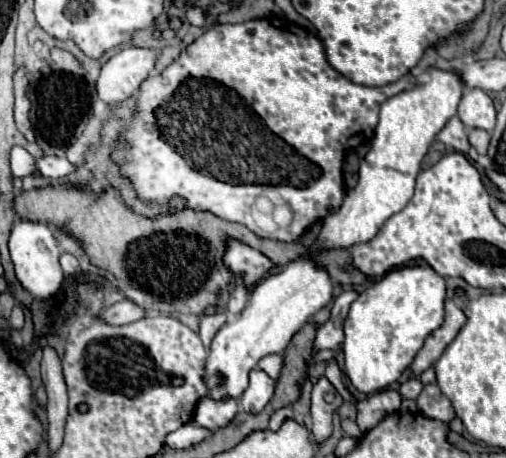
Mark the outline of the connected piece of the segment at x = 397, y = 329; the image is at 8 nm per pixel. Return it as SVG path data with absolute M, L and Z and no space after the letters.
M411 266L385 274L379 282L369 286L351 304L349 316L345 318L345 372L351 384L365 394L373 394L397 382L405 368L411 366L415 354L421 350L423 340L443 322L443 302L445 302L445 278L435 274L429 266Z

